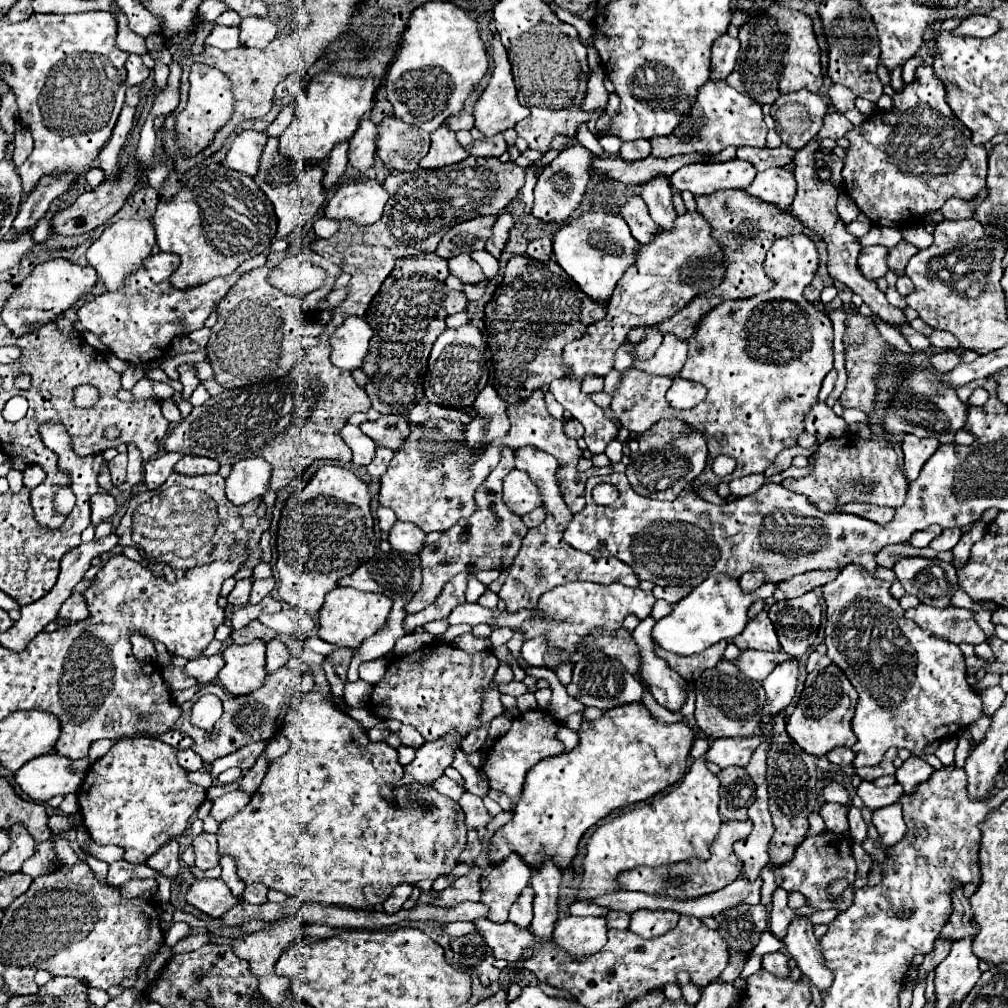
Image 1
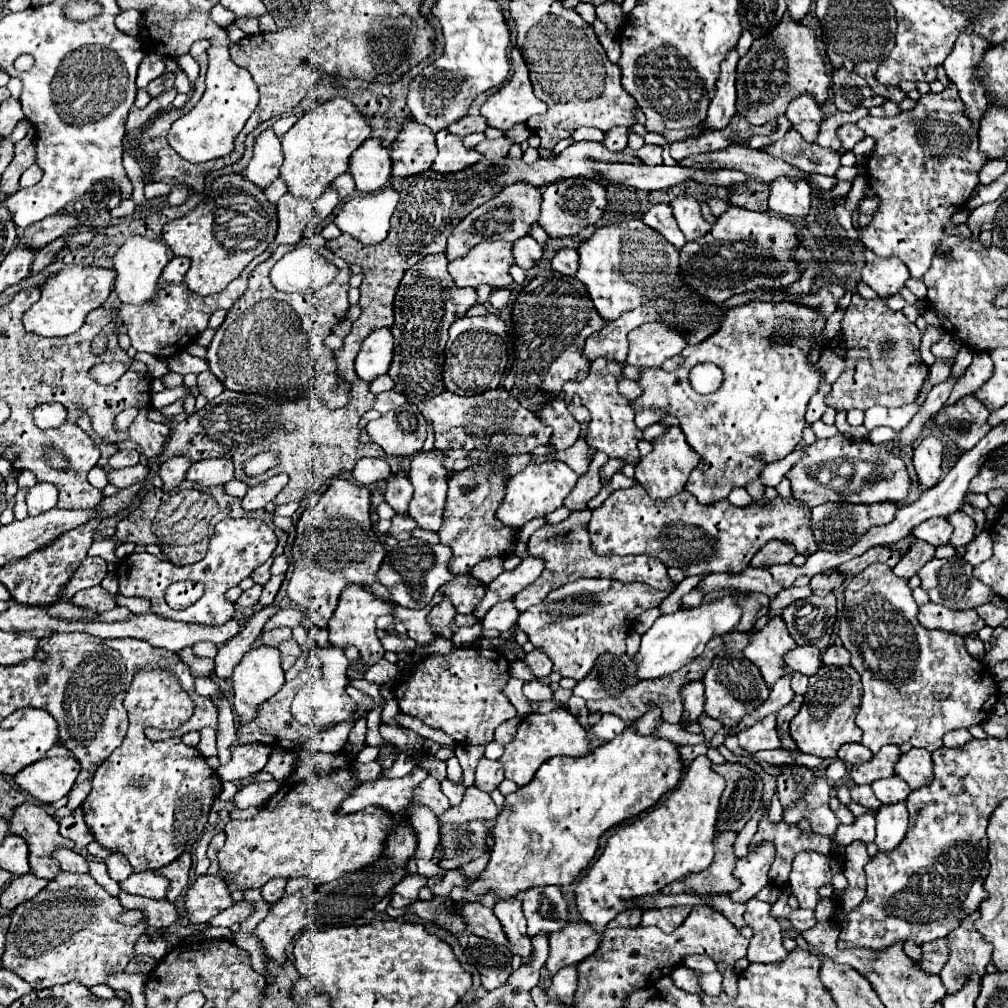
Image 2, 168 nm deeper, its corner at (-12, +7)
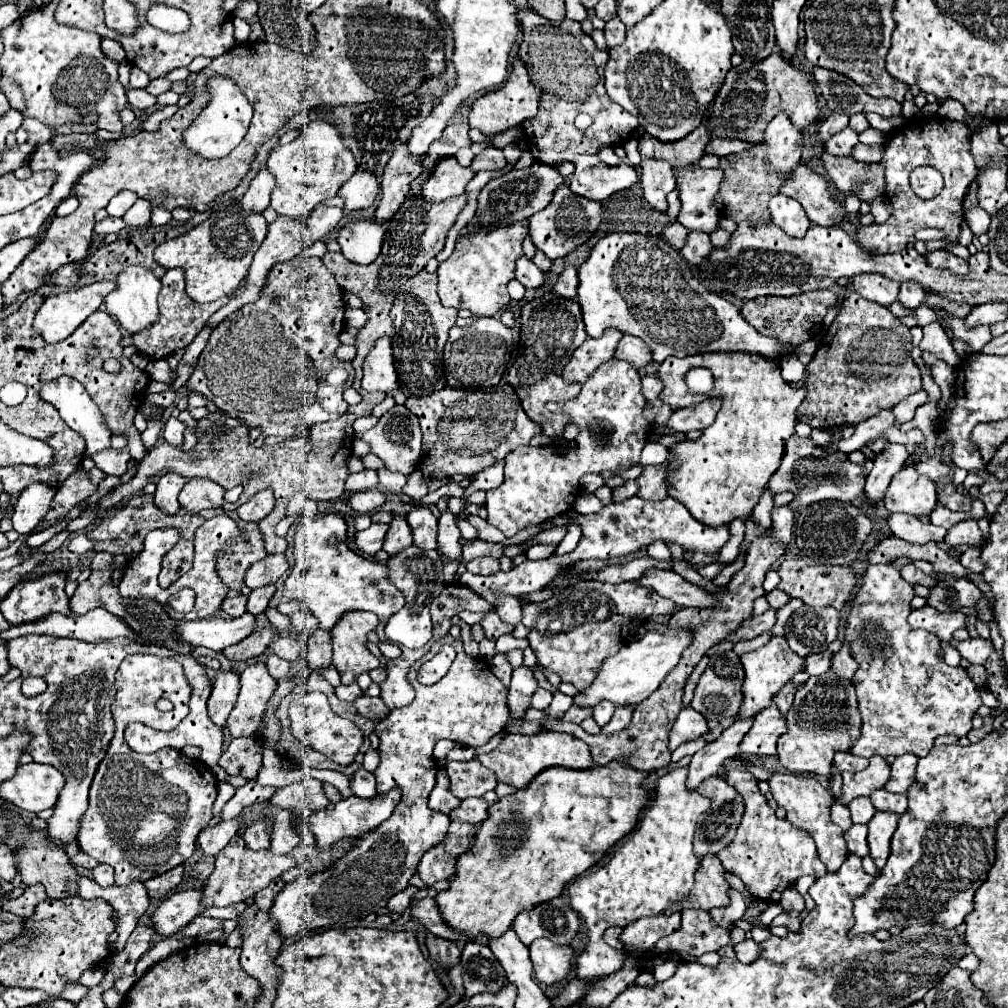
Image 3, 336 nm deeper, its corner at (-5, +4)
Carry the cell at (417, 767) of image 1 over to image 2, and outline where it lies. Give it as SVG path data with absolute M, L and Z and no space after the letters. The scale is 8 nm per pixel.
M414 766L404 778L378 778L374 782L364 782L338 806L338 812L356 812L366 806L378 806L390 814L398 814L412 800L414 788L424 778L428 778L428 770Z

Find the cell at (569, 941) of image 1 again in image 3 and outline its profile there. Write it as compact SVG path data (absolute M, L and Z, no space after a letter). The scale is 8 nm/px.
M537 939L529 945L529 957L533 963L535 977L543 985L555 985L563 981L571 973L573 965L573 949L555 945L547 939Z

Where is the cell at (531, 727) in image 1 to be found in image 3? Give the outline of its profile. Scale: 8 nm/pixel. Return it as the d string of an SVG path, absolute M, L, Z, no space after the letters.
M543 731L539 735L533 735L533 737L505 735L497 749L493 749L491 753L479 755L477 759L485 767L495 771L497 781L509 783L517 789L527 787L541 771L545 771L549 767L567 767L567 769L579 769L579 771L593 767L589 745L585 745L581 739L577 739L573 735L559 733L559 731Z

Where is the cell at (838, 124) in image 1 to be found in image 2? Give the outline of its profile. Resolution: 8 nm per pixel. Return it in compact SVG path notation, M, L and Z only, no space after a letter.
M844 124L838 130L838 138L842 140L842 146L846 150L850 150L850 148L854 148L856 142L860 142L864 138L864 132L856 124Z

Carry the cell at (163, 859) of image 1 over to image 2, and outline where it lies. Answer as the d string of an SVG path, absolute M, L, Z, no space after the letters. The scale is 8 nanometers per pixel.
M184 852L180 858L176 858L176 862L170 862L168 866L164 866L164 870L158 870L164 878L170 880L170 888L168 888L168 902L176 902L176 898L188 888L188 872L190 872L190 852Z

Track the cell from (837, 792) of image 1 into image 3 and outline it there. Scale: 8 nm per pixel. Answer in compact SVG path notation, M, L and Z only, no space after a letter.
M853 799L851 803L849 803L849 811L851 811L851 817L853 817L853 823L869 823L871 821L871 817L873 817L873 813L875 813L875 809L873 809L873 805L871 805L871 801L869 799Z

